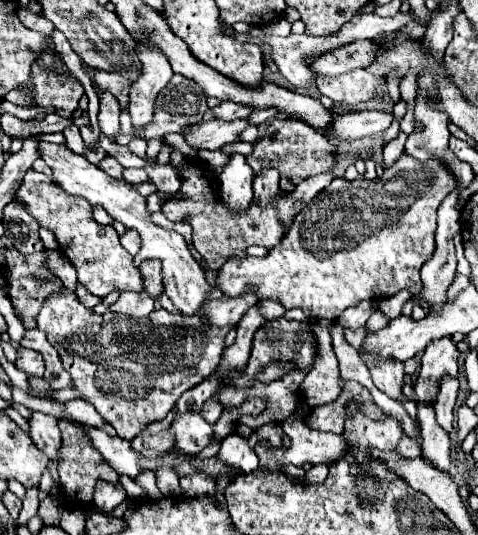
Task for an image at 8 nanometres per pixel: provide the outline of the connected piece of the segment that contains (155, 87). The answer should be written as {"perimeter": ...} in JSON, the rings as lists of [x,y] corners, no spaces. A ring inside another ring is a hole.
{"perimeter":[[[142,38],[136,40],[136,56],[142,64],[142,72],[138,80],[130,88],[130,106],[128,112],[132,116],[134,126],[144,126],[154,116],[154,104],[158,92],[166,86],[172,78],[172,68],[166,56],[158,52],[158,48],[150,48],[144,44]]]}

